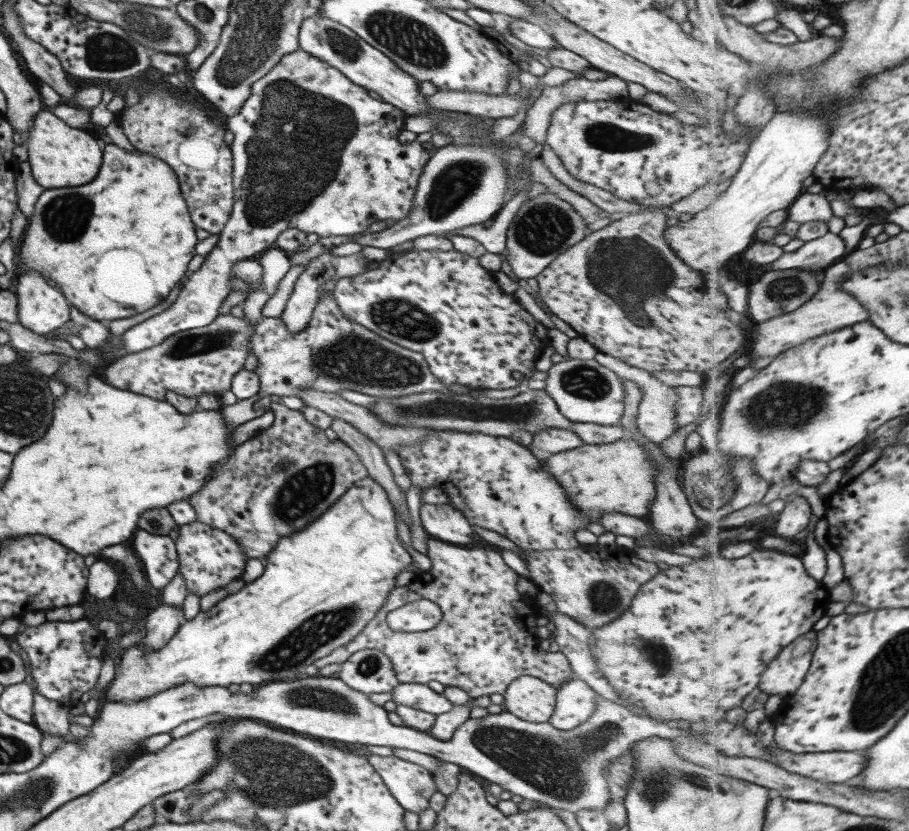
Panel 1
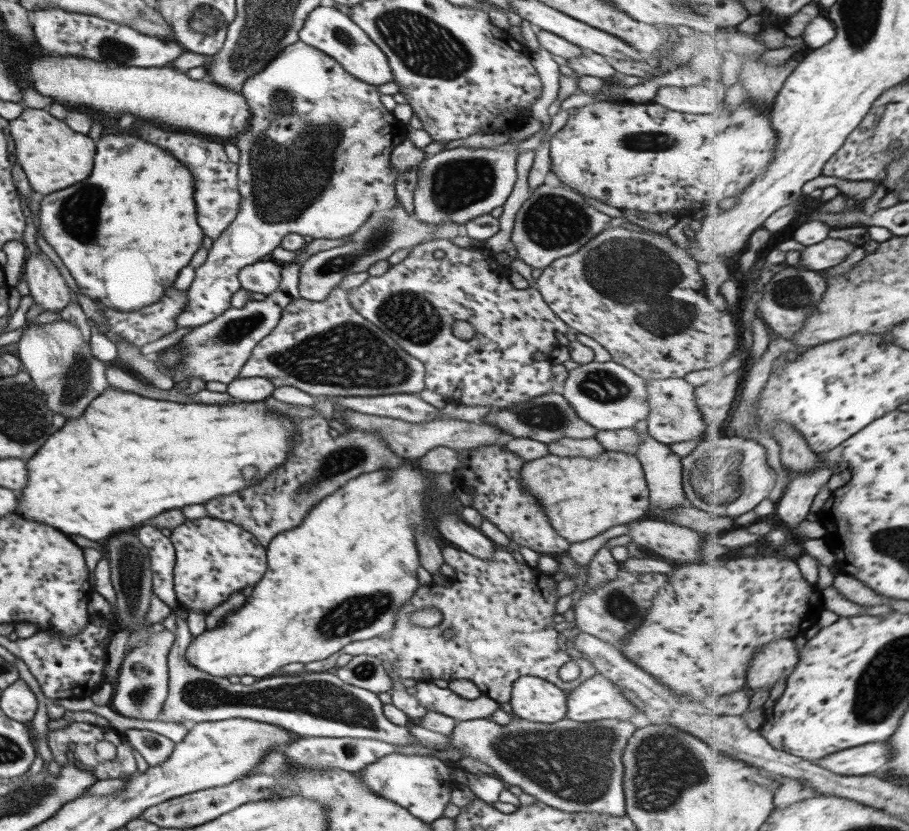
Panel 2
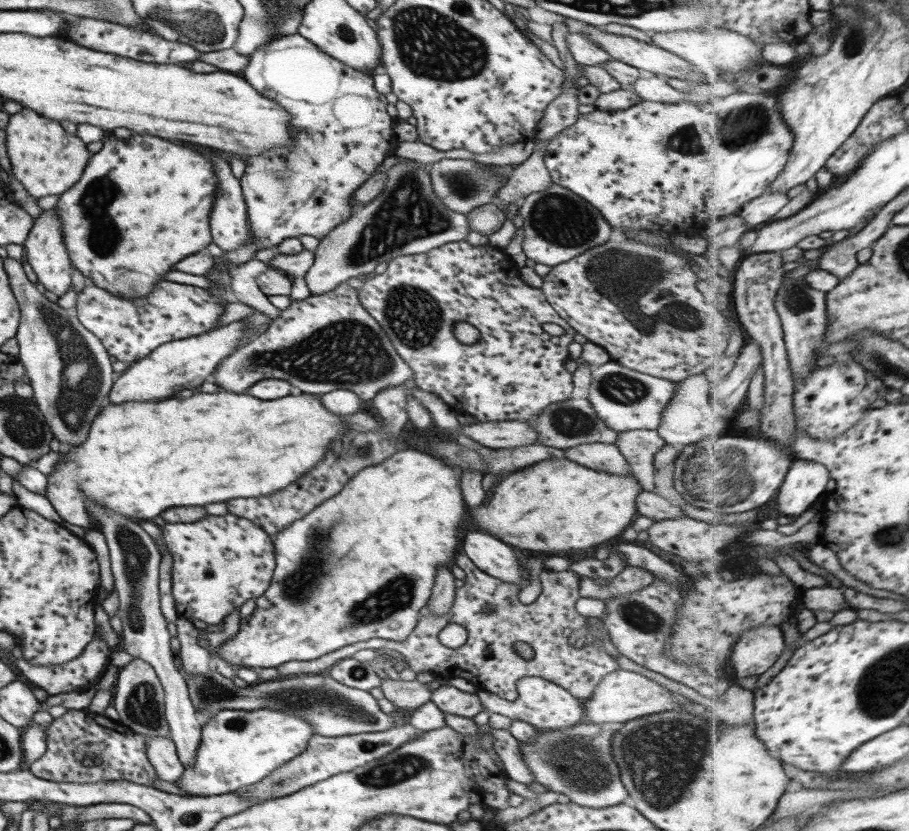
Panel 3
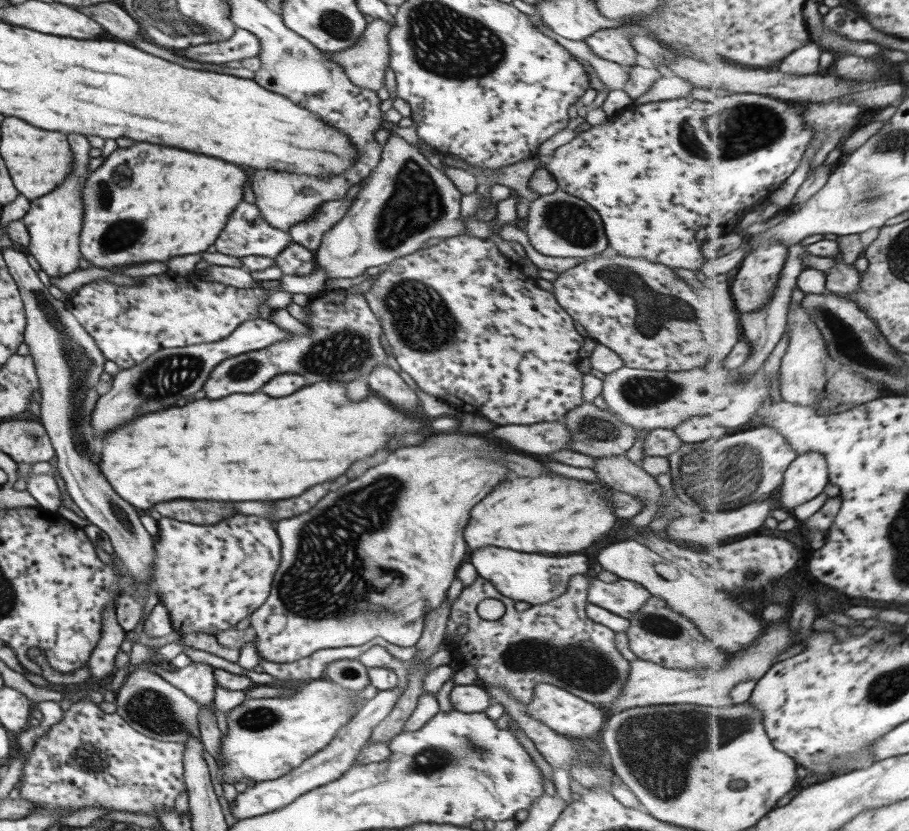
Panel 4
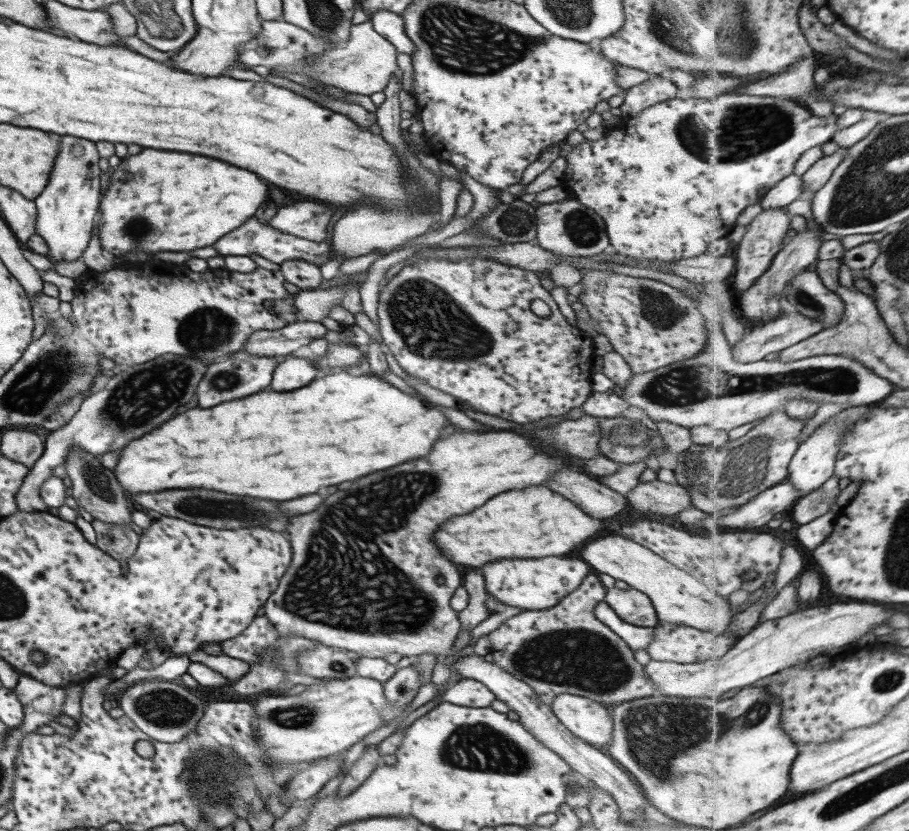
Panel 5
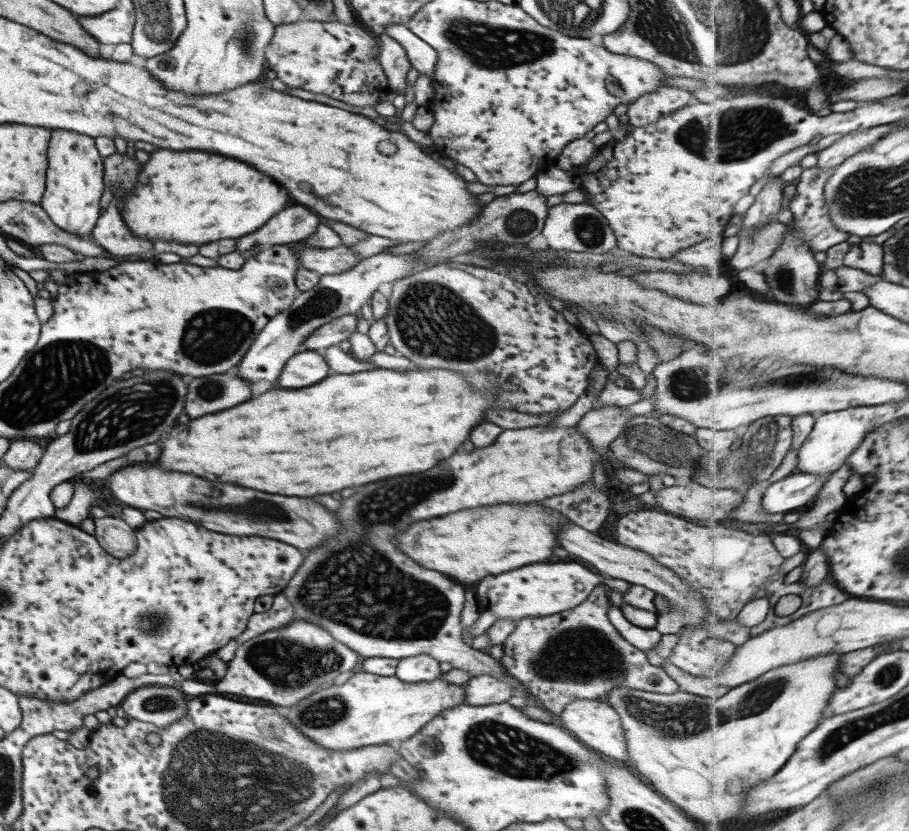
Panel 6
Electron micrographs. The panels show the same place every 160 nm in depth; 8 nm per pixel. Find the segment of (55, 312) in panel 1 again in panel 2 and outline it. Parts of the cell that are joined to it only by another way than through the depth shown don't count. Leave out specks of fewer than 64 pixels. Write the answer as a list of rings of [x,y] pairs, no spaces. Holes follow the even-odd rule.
[[[39,251],[27,254],[22,268],[29,295],[43,311],[59,312],[70,300],[70,290],[50,258]]]

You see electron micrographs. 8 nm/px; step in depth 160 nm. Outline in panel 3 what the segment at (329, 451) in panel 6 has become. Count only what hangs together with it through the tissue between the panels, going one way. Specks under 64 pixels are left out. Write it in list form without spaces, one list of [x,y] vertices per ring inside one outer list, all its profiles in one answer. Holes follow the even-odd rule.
[[[217,390],[215,393],[200,392],[174,396],[163,399],[161,402],[155,402],[155,404],[153,402],[123,402],[123,404],[117,404],[117,406],[105,406],[103,412],[97,414],[97,418],[93,418],[91,428],[89,428],[89,436],[85,438],[85,442],[81,446],[71,448],[65,454],[65,460],[59,461],[59,464],[55,466],[55,470],[45,476],[45,479],[47,479],[45,498],[49,501],[62,522],[73,526],[80,526],[83,530],[87,530],[96,528],[96,526],[93,520],[88,517],[89,511],[87,511],[85,504],[83,504],[83,498],[97,500],[103,506],[107,506],[107,508],[111,508],[115,512],[121,512],[123,516],[129,516],[129,519],[140,522],[141,518],[150,521],[149,518],[155,518],[161,510],[169,508],[171,504],[173,506],[205,507],[205,504],[215,502],[225,503],[225,500],[231,500],[231,498],[261,497],[267,496],[267,494],[273,494],[277,490],[287,488],[289,484],[293,484],[297,480],[297,476],[301,476],[307,470],[311,470],[323,458],[323,454],[325,454],[325,450],[328,450],[331,440],[341,440],[341,437],[345,434],[345,430],[348,429],[343,417],[329,412],[320,404],[319,397],[297,391],[283,398],[263,402],[263,400],[249,396],[244,392],[237,394]]]

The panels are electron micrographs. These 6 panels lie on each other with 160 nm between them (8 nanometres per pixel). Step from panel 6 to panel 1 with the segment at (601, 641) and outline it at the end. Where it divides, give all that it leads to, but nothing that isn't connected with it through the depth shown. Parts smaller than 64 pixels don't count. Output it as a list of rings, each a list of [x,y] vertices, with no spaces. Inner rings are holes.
[[[432,538],[426,543],[426,548],[431,570],[420,572],[419,584],[423,582],[423,588],[407,585],[407,592],[403,586],[390,590],[383,606],[358,636],[313,661],[318,669],[325,664],[341,664],[359,650],[373,649],[389,659],[400,683],[426,685],[435,680],[445,687],[461,688],[470,699],[489,694],[502,695],[507,685],[518,676],[532,676],[552,686],[560,686],[574,678],[573,669],[563,654],[546,652],[539,647],[540,638],[535,635],[534,624],[540,616],[536,599],[517,591],[515,581],[518,574],[505,565],[499,551],[469,550]],[[427,582],[433,582],[435,586],[425,586]],[[415,599],[434,602],[441,612],[441,620],[421,633],[389,629],[385,621],[387,613]]]

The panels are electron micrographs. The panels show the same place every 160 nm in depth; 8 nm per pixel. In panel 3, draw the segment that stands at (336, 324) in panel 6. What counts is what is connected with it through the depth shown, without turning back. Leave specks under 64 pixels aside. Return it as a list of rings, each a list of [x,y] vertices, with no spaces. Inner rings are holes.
[[[235,320],[205,334],[164,342],[146,357],[129,364],[116,381],[112,382],[107,398],[111,404],[121,404],[123,400],[149,402],[155,398],[161,400],[188,394],[191,388],[203,384],[220,361],[240,346],[242,338],[244,338],[244,322]]]

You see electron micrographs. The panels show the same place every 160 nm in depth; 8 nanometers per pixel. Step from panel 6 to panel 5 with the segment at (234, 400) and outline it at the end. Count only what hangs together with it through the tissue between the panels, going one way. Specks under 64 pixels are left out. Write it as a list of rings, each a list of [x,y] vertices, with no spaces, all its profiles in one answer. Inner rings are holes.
[[[251,355],[244,360],[229,356],[217,364],[210,364],[195,387],[197,406],[211,408],[219,402],[227,402],[227,400],[233,400],[233,398],[243,398],[243,396],[255,394],[269,384],[274,368],[275,363],[273,363],[273,359],[269,359],[269,356],[253,357]]]

